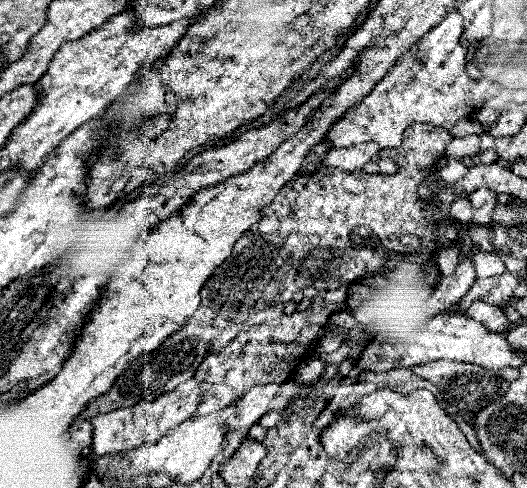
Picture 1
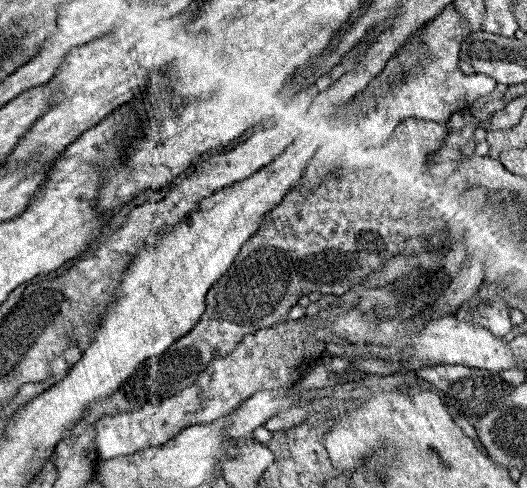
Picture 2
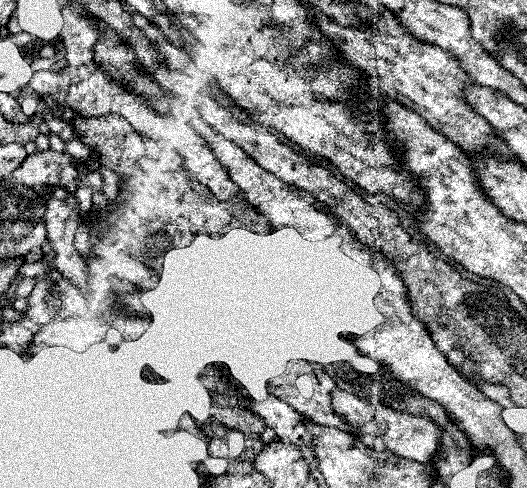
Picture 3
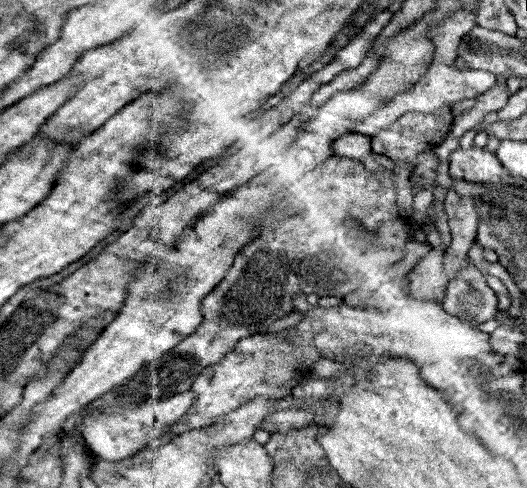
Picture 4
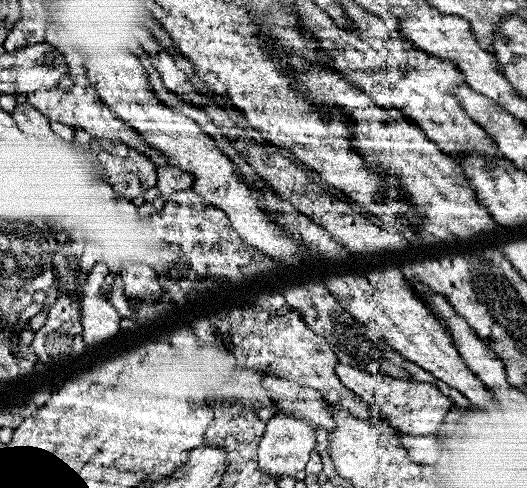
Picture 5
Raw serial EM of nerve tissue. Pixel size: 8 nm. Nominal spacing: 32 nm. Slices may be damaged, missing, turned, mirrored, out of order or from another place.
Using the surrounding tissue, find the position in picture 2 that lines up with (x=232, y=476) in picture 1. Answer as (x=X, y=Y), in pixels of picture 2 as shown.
(x=238, y=481)

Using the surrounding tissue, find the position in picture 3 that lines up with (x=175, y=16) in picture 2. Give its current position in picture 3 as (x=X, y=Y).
(x=339, y=26)

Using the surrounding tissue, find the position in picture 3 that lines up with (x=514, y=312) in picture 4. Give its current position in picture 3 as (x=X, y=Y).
(x=9, y=312)

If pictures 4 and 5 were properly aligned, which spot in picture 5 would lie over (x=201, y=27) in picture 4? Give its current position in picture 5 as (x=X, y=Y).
(x=323, y=53)

